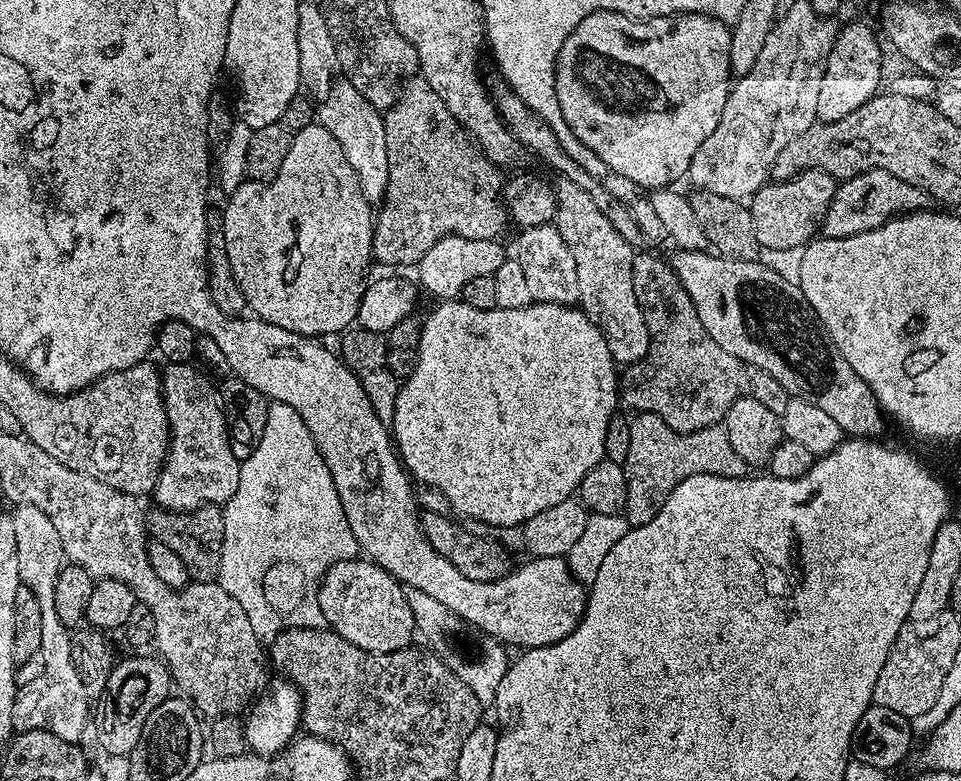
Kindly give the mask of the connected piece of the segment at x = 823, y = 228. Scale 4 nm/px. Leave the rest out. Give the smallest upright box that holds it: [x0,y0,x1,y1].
[818,170,928,240]

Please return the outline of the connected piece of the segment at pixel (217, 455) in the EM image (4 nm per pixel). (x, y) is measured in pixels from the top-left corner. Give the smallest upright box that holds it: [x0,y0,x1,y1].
[154,364,241,512]

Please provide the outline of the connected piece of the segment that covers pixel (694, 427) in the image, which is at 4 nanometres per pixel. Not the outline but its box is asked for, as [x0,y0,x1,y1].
[618,252,790,432]

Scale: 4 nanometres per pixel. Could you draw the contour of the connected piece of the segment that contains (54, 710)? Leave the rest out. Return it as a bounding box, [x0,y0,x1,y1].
[10,504,90,741]

